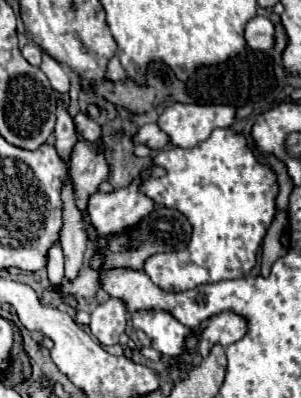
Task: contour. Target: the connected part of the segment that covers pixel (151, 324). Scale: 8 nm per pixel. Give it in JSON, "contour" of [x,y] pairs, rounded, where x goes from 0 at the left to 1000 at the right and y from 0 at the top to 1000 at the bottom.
{"contour":[[[508,789],[508,794],[435,794],[442,824],[475,829],[502,869],[542,894],[595,894],[615,884],[615,854],[635,844],[635,824],[608,819],[568,789]]]}

